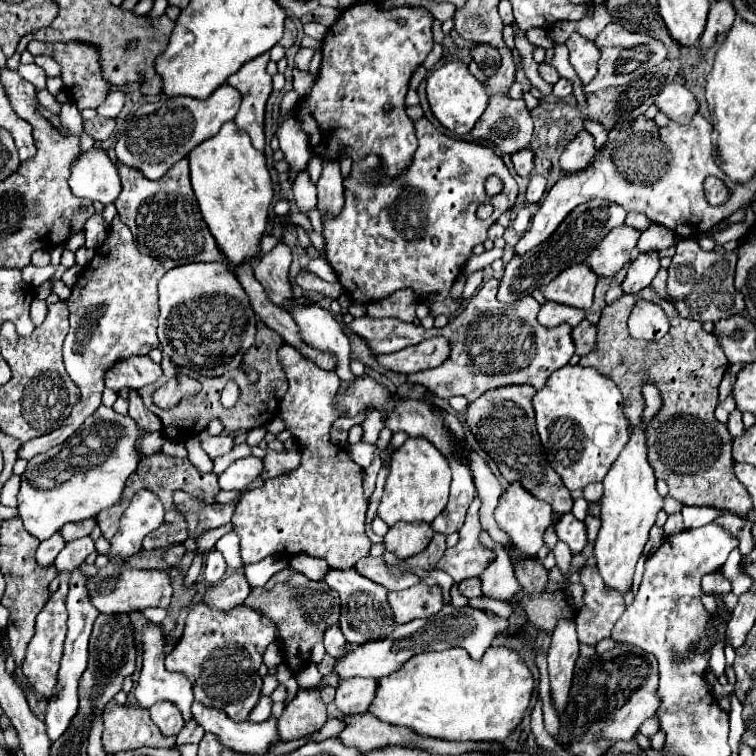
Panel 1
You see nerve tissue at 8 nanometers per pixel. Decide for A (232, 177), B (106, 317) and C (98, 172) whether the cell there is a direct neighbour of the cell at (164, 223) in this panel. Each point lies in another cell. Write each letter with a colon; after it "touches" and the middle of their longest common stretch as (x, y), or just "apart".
A: touches (201, 212)
B: touches (137, 246)
C: touches (119, 181)

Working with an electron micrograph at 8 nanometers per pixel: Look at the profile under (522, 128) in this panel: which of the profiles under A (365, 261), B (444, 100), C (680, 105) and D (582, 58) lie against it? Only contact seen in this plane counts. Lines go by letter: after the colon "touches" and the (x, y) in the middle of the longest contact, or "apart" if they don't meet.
A: touches (494, 148)
B: touches (480, 115)
C: apart
D: apart

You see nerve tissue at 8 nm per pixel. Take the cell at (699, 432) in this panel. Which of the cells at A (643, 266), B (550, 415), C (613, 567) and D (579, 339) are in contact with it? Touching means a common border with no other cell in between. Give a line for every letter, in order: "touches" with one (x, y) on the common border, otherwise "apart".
A: touches (638, 291)
B: touches (616, 386)
C: touches (650, 421)
D: touches (596, 341)

